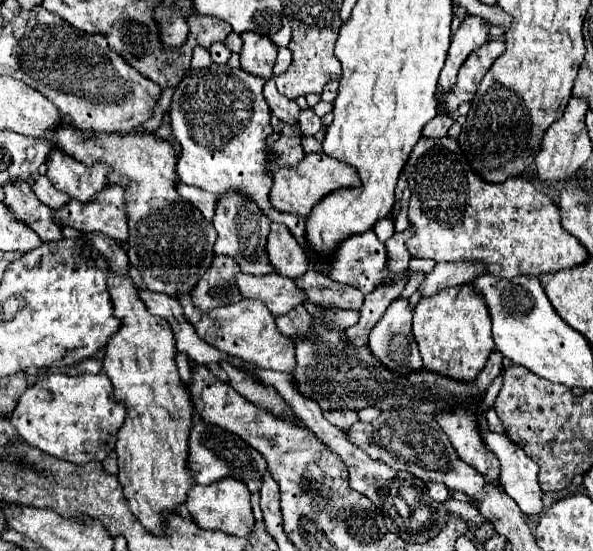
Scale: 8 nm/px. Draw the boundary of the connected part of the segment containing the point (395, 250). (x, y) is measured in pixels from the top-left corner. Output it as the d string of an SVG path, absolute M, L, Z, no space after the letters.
M409 224L403 232L395 232L395 234L385 242L387 252L389 252L389 264L391 264L389 270L391 270L391 272L397 272L397 274L401 274L401 276L403 276L403 272L407 270L409 260L411 260L409 250L407 250L407 238L411 238L411 234L413 234L413 230L411 230L411 224Z

